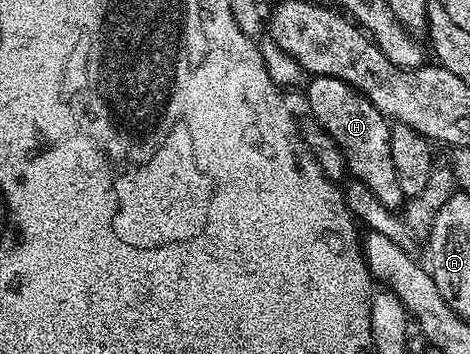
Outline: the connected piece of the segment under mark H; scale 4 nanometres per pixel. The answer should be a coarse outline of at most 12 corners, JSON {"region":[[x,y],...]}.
{"region":[[313,76],[309,118],[389,211],[404,196],[391,120],[352,85]]}

